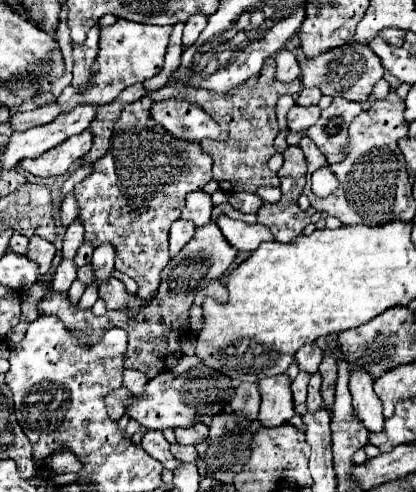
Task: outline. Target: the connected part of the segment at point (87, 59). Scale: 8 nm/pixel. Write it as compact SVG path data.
M92 26L84 44L72 44L72 54L74 54L74 80L72 86L76 88L84 88L90 82L90 68L96 60L96 50L98 50L98 36L100 36L100 28Z

